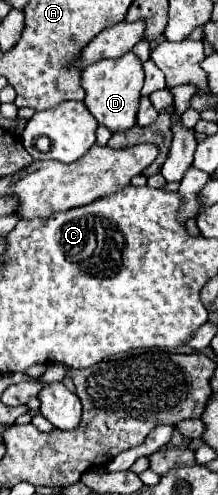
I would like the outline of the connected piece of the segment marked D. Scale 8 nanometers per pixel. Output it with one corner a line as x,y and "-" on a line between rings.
127,52
121,58
99,60
95,64
85,66
81,72
81,84
85,90
83,102
99,124
105,124
111,132
127,130
135,124
137,104
143,88
143,68
141,68
141,60
133,52

